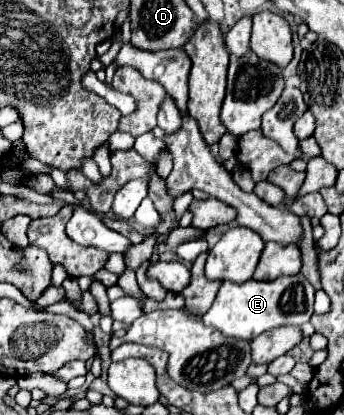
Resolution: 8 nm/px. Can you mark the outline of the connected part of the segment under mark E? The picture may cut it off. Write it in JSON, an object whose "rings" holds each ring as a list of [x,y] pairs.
{"rings":[[[303,275],[295,277],[279,277],[275,281],[255,281],[247,283],[223,283],[215,303],[203,315],[203,323],[221,331],[227,337],[237,337],[251,341],[255,335],[261,335],[269,329],[285,327],[285,325],[303,325],[313,315],[313,295],[315,289]]]}

